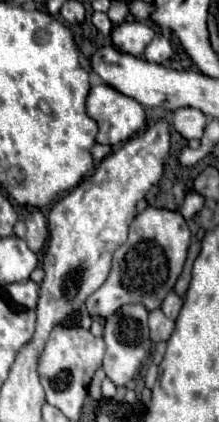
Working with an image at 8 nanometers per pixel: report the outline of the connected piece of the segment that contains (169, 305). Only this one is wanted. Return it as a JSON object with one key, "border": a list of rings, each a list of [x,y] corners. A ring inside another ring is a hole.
{"border":[[[169,292],[167,296],[165,296],[165,300],[163,300],[163,304],[161,304],[161,310],[169,316],[169,318],[177,318],[179,316],[179,310],[181,310],[181,304],[183,304],[183,300],[181,300],[181,296],[177,296],[175,292]]]}

